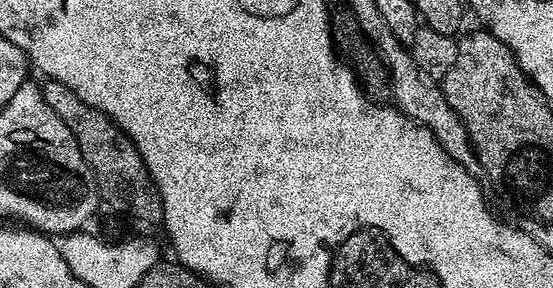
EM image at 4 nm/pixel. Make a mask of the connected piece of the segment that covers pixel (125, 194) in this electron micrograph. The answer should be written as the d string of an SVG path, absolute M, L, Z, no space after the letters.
M50 79L42 82L43 98L57 115L73 131L77 143L81 147L81 155L91 172L95 174L95 186L99 188L99 196L104 206L108 205L115 213L124 213L135 221L144 221L147 225L158 226L163 219L163 204L157 187L151 181L149 171L137 151L137 147L127 134L121 132L114 123L101 111L89 107L65 83Z

